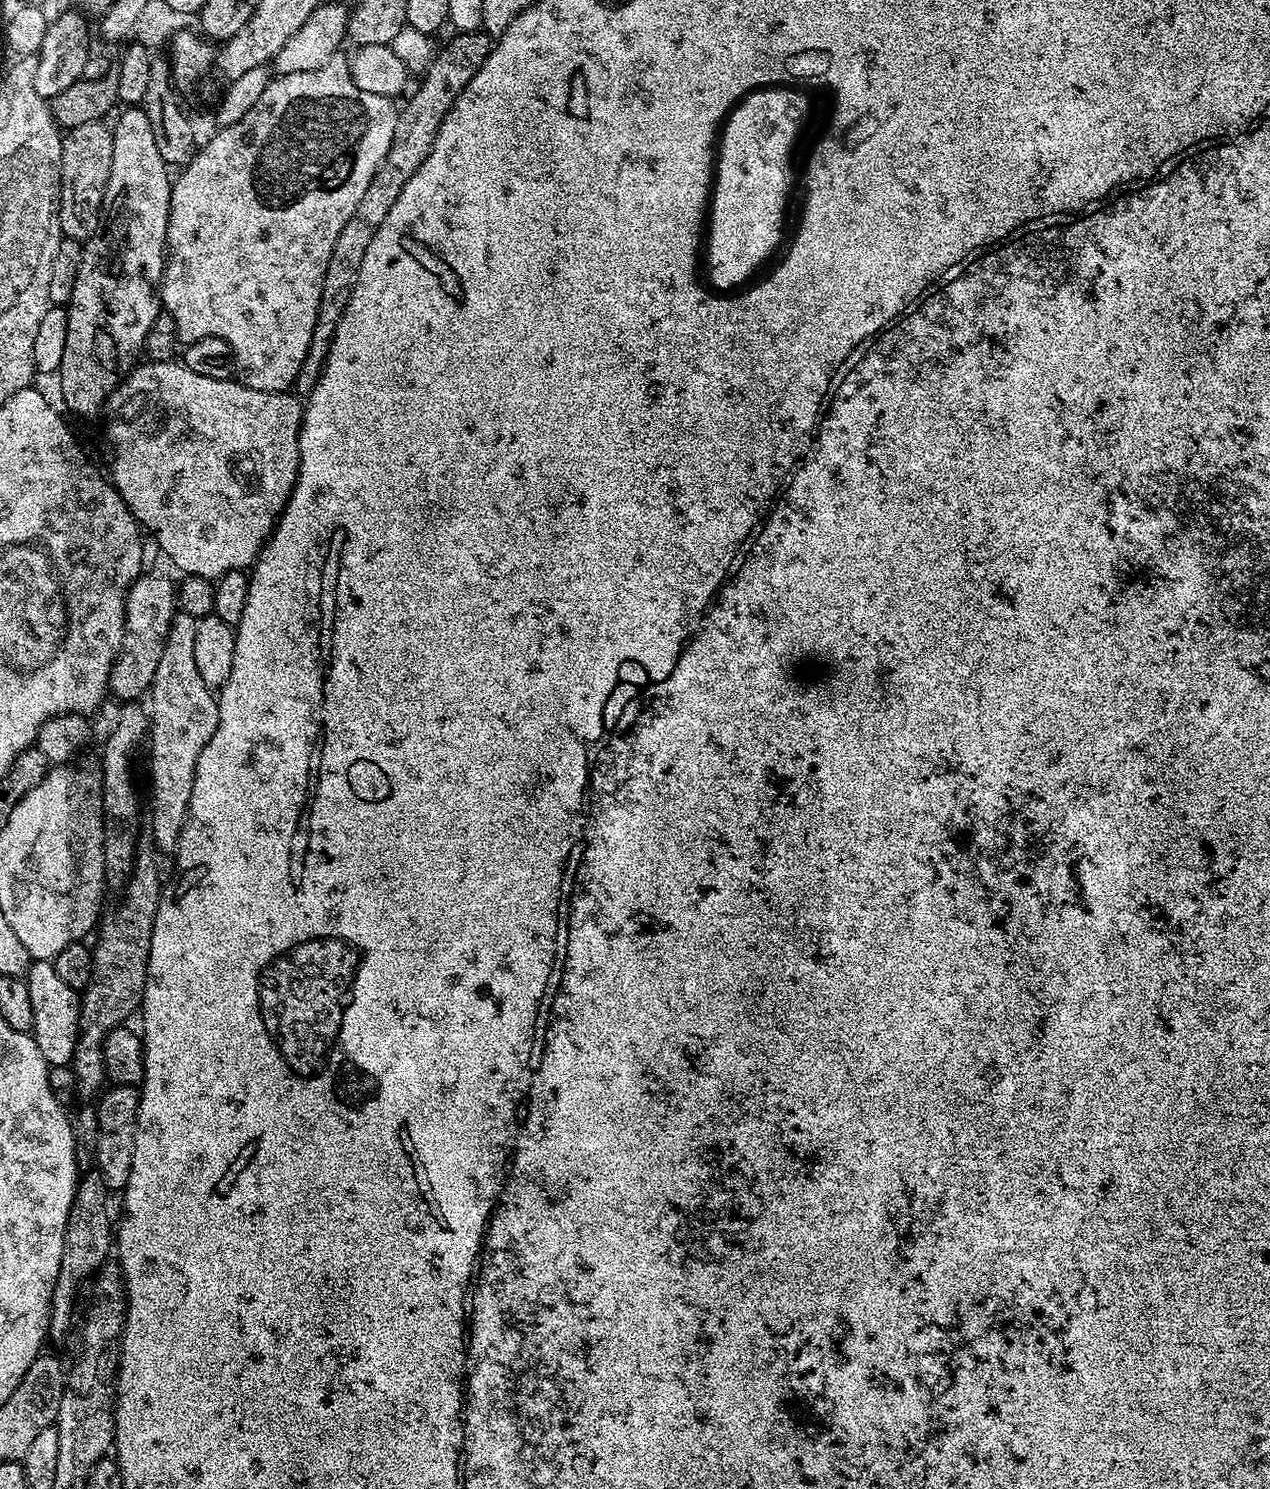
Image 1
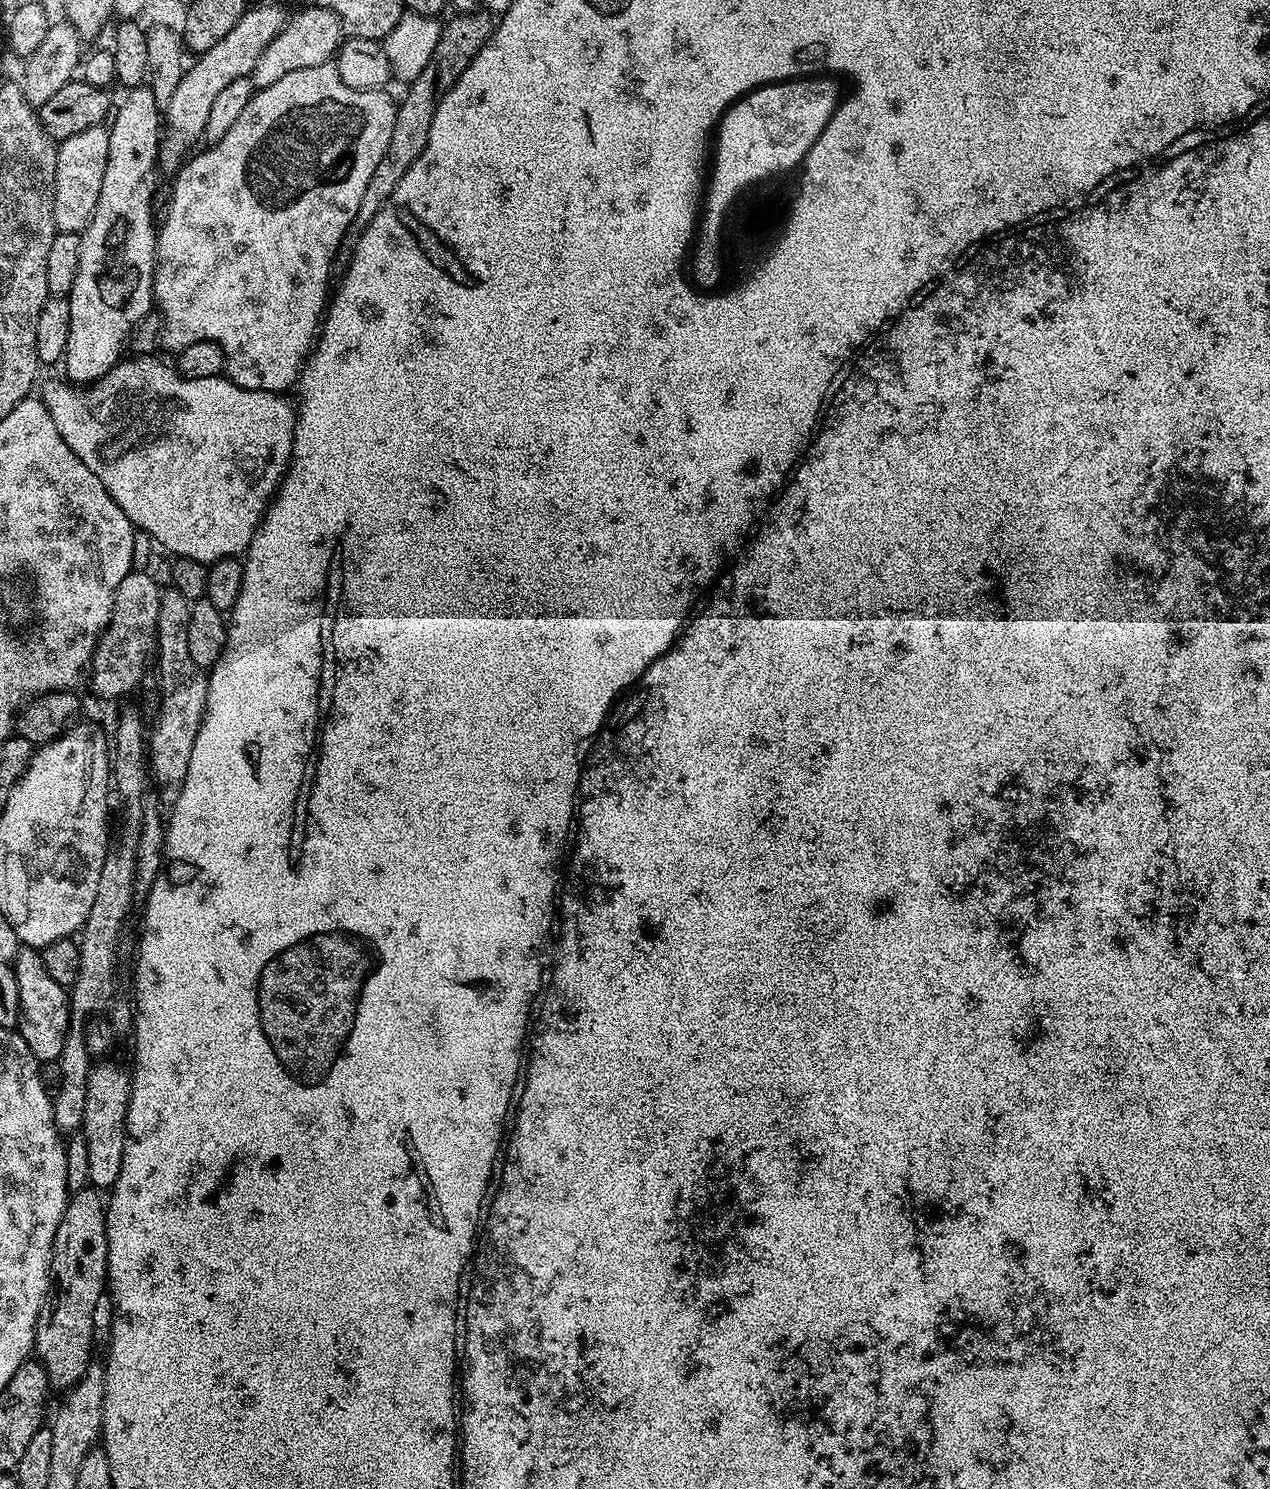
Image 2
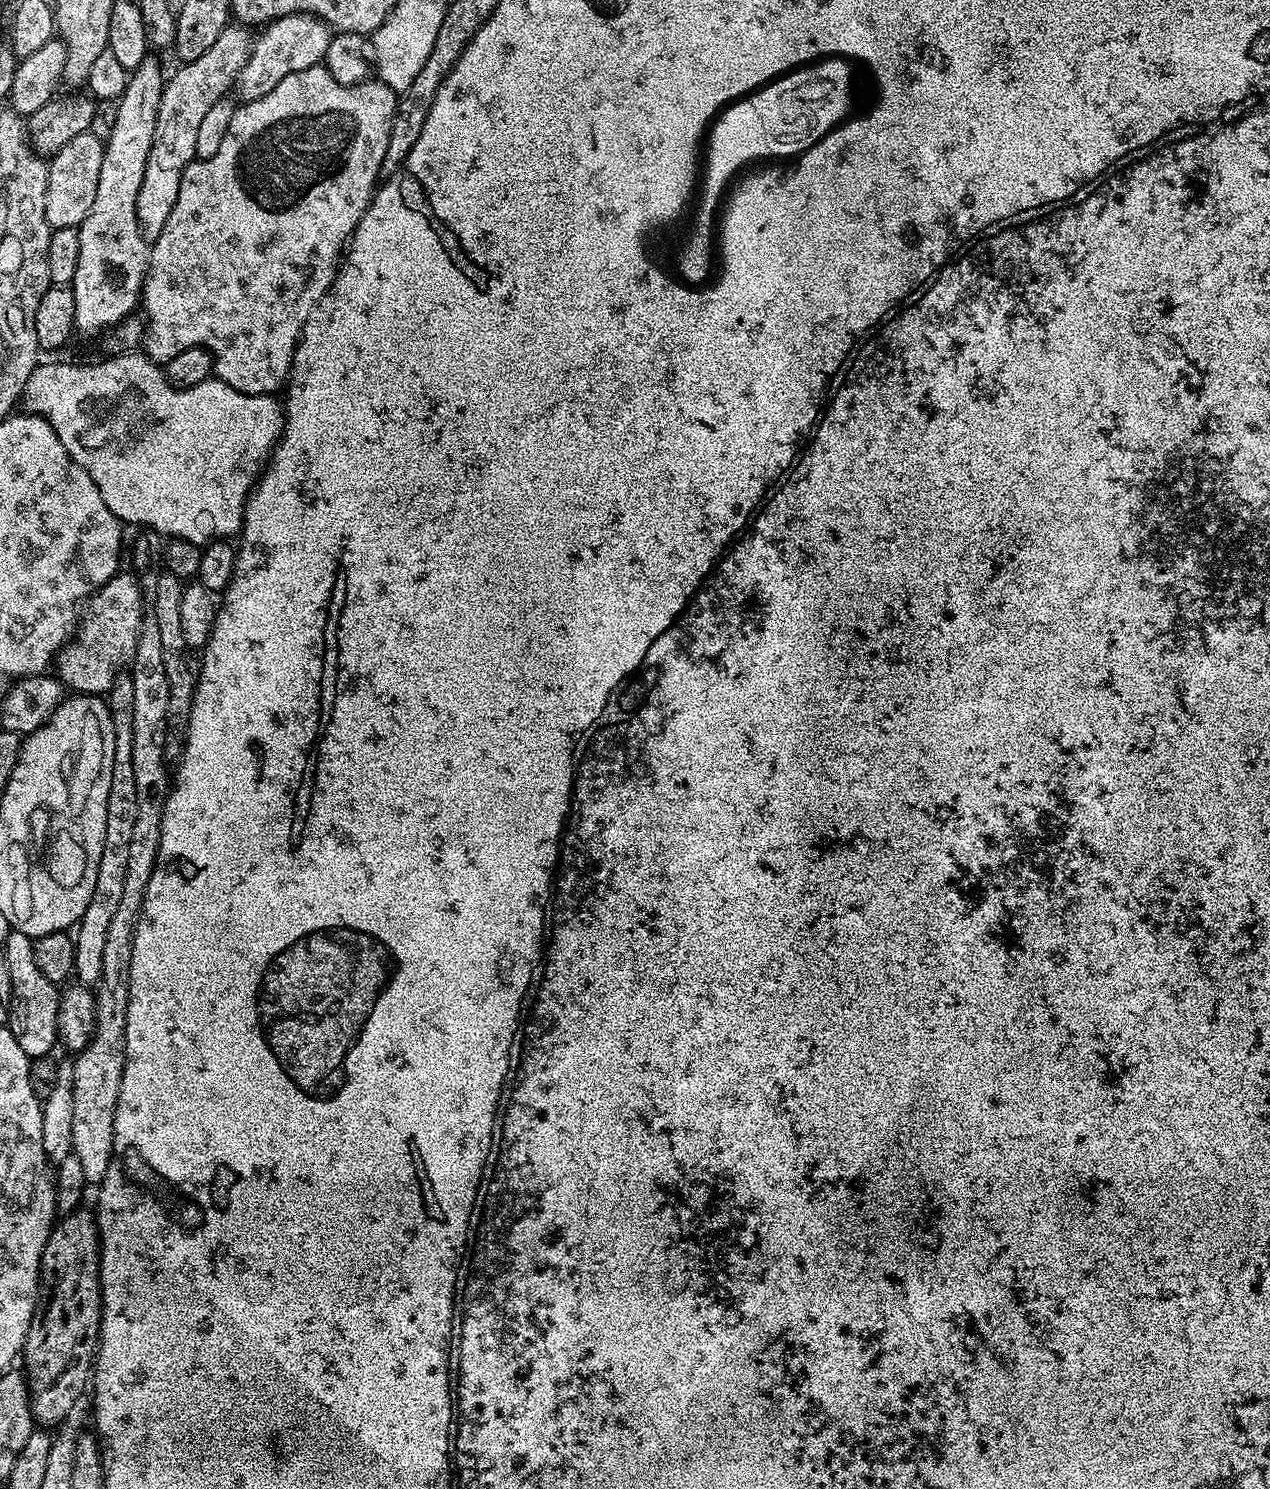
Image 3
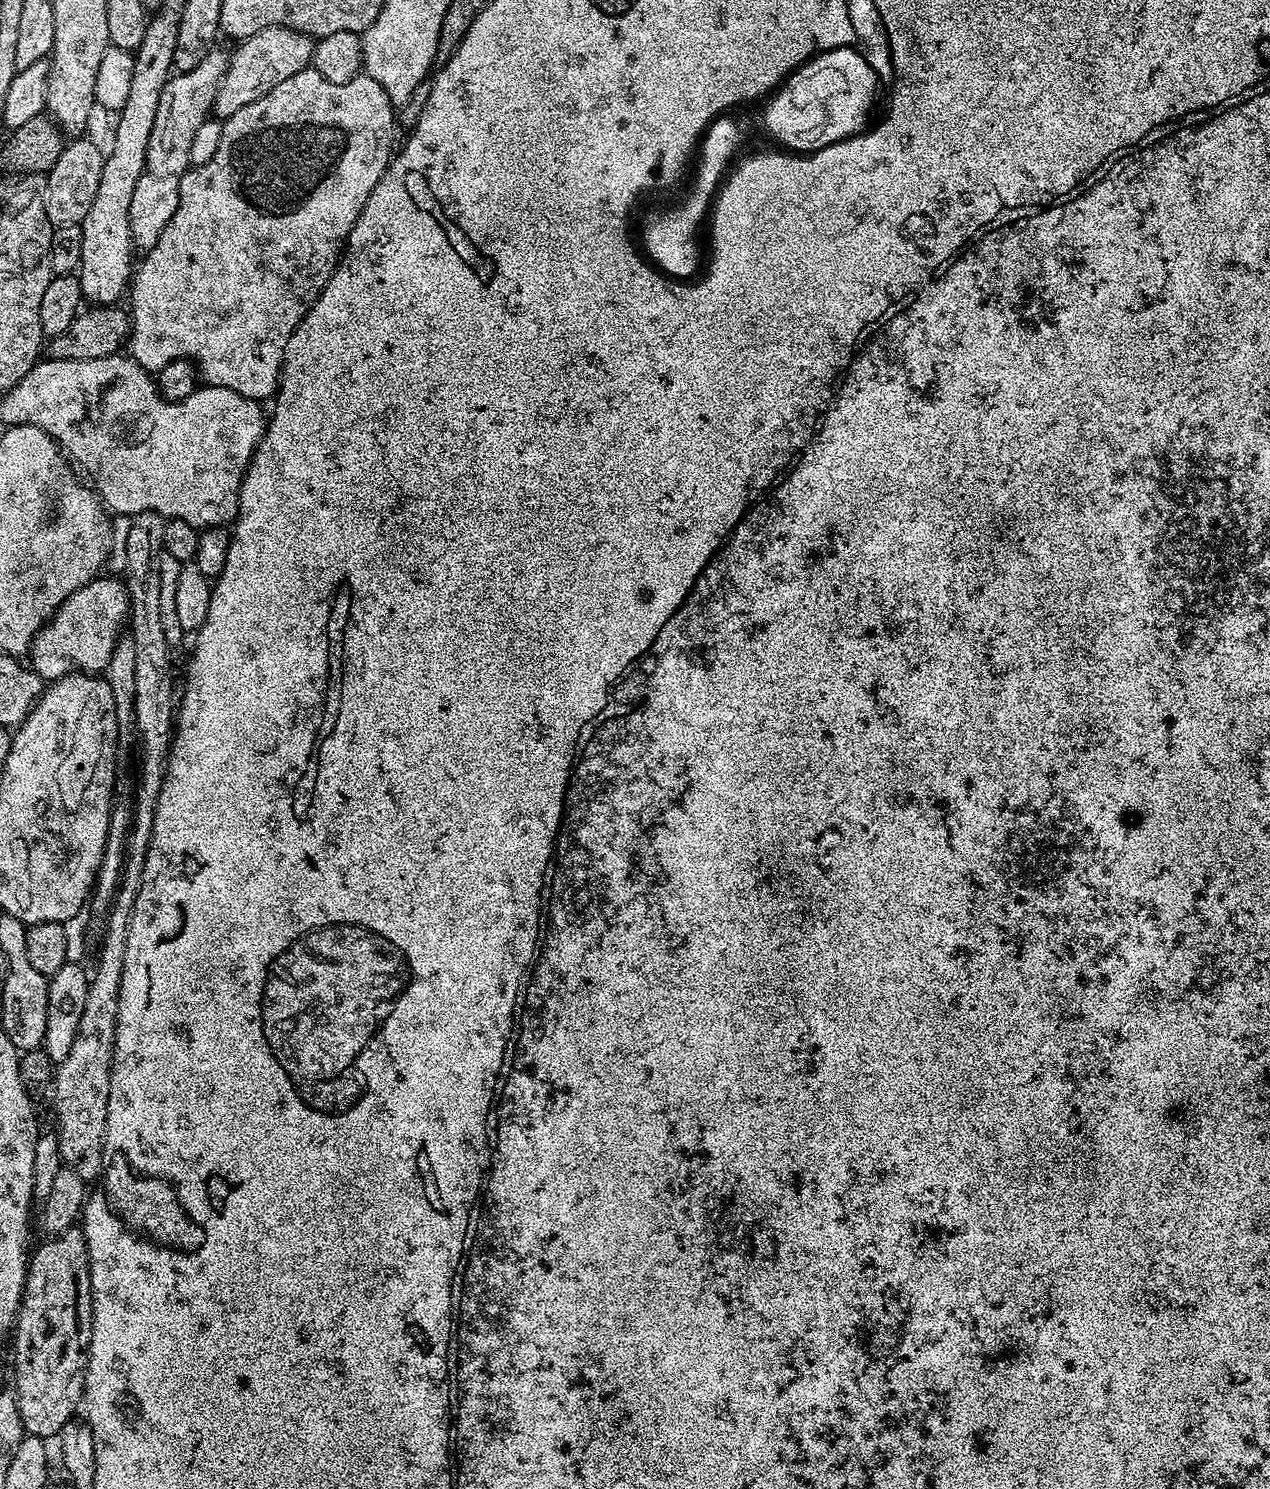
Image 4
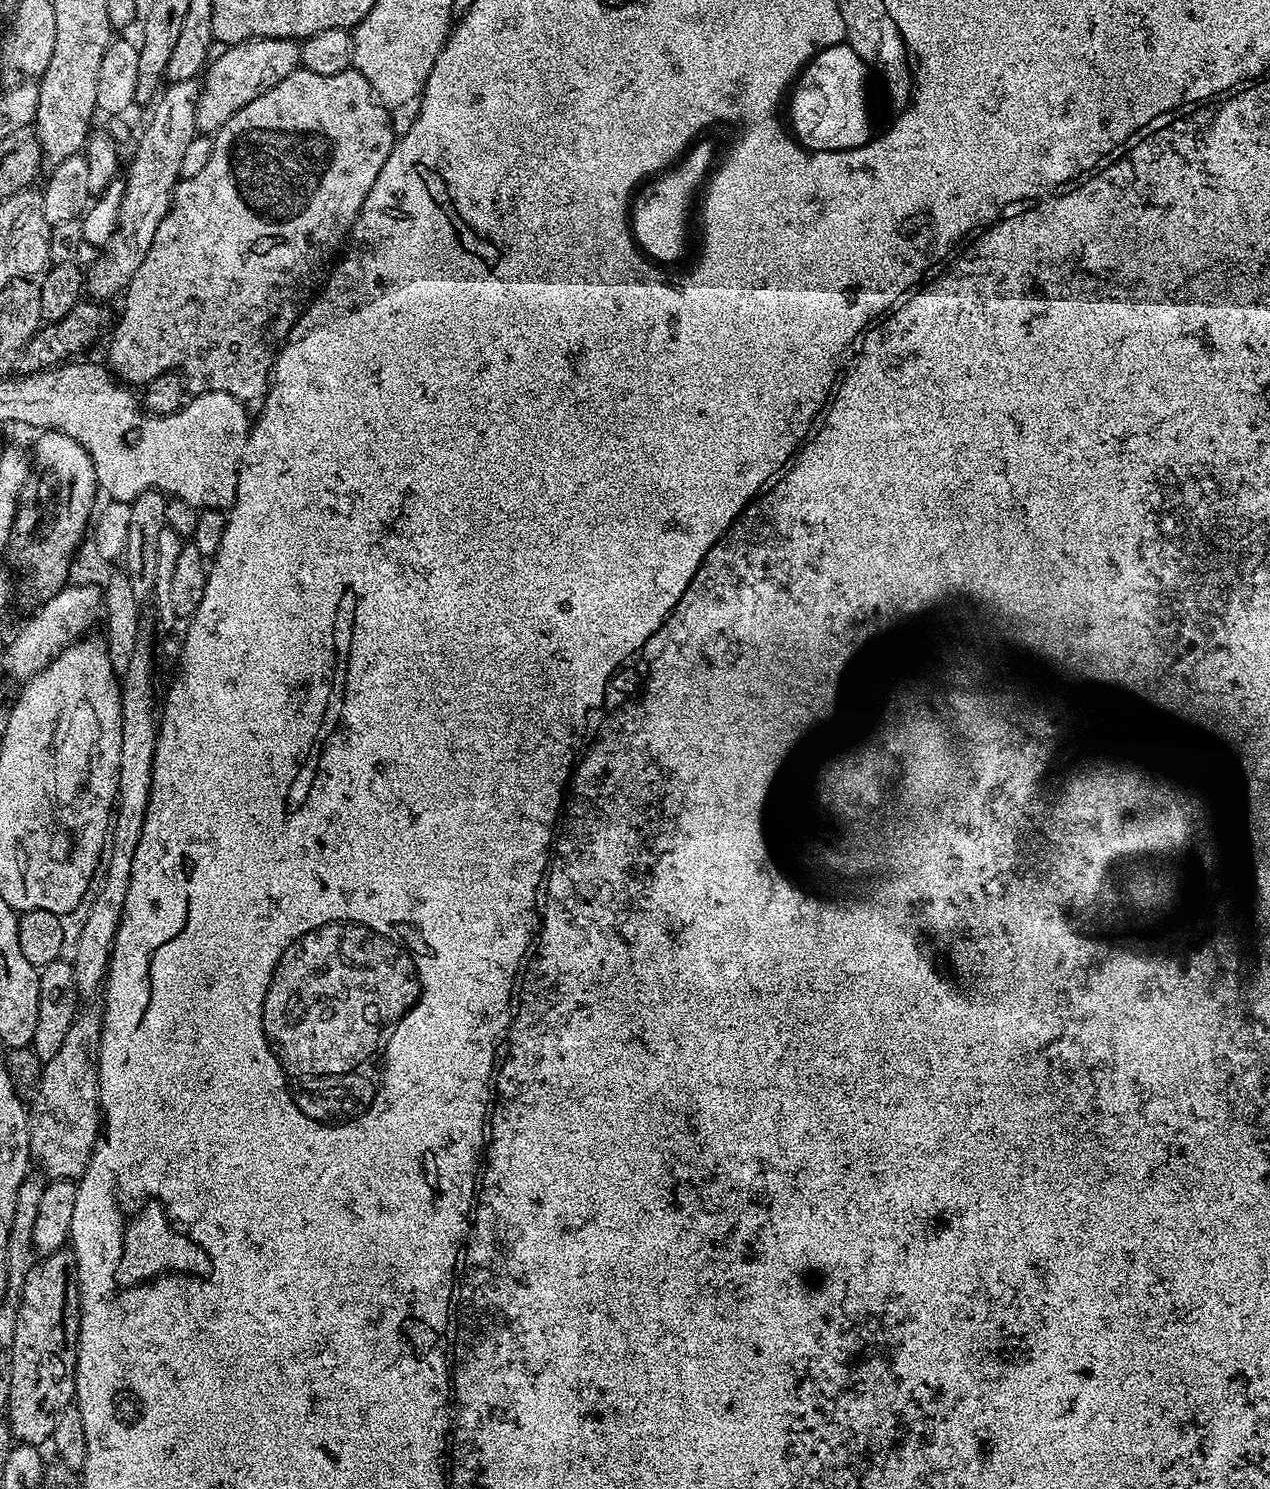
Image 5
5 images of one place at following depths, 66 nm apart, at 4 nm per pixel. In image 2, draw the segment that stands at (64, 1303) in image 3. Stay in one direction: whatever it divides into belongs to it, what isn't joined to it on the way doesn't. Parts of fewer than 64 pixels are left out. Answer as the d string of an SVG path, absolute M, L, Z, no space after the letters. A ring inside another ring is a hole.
M89 1186L71 1193L66 1210L62 1214L62 1222L58 1222L58 1230L54 1234L52 1247L52 1282L48 1290L48 1298L36 1323L35 1359L46 1370L48 1383L53 1389L67 1390L73 1388L86 1374L92 1356L92 1319L96 1316L96 1303L100 1295L105 1295L108 1278L108 1214L106 1200L97 1189Z

